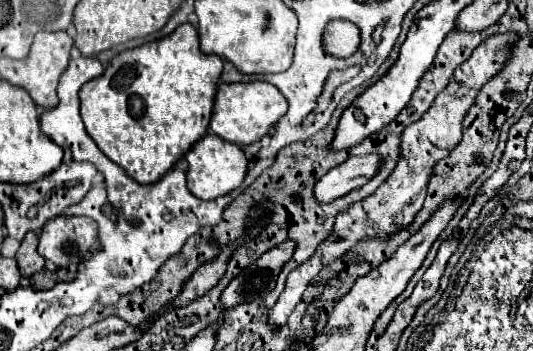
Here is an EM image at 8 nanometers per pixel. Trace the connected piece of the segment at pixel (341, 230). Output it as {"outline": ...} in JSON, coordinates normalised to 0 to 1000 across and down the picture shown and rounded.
{"outline":[[[938,94],[938,100],[923,100],[904,128],[897,128],[889,140],[889,151],[882,157],[882,168],[871,174],[852,202],[844,236],[837,242],[833,259],[822,265],[822,276],[814,282],[811,305],[795,322],[795,333],[758,368],[754,402],[750,402],[750,447],[747,447],[747,464],[743,464],[743,481],[735,487],[735,499],[705,538],[705,550],[690,556],[683,573],[668,573],[668,584],[657,584],[649,601],[634,607],[623,670],[615,670],[615,681],[608,681],[597,698],[593,721],[578,744],[570,744],[570,755],[559,755],[540,783],[537,823],[507,886],[507,920],[522,926],[522,932],[533,926],[540,897],[555,875],[555,863],[567,852],[578,806],[600,778],[604,755],[615,755],[619,744],[627,744],[630,732],[649,721],[657,704],[664,704],[664,692],[672,681],[702,675],[702,670],[724,675],[732,664],[743,664],[743,658],[765,647],[777,630],[777,613],[784,607],[784,595],[795,578],[799,521],[803,521],[814,464],[822,453],[837,447],[841,430],[863,402],[863,368],[867,368],[871,328],[878,322],[882,299],[889,293],[889,276],[901,259],[901,248],[916,225],[923,225],[942,197],[942,185],[953,174],[953,140],[964,111],[968,111],[964,94]]]}

